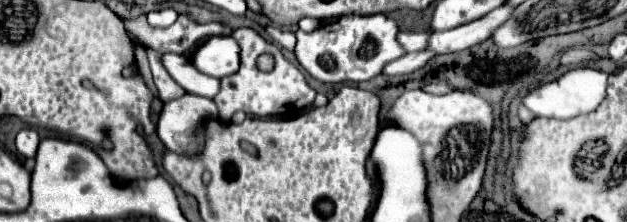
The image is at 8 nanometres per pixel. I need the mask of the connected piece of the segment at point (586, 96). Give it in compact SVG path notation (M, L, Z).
M575 68L575 70L569 70L567 74L563 74L559 80L543 84L543 86L535 88L533 92L529 92L523 98L523 104L537 116L567 120L567 118L575 118L575 116L593 112L605 98L605 88L607 88L605 72L591 70L591 68Z

